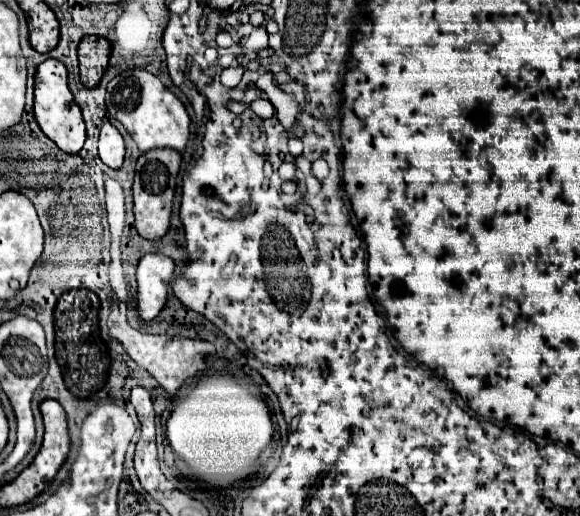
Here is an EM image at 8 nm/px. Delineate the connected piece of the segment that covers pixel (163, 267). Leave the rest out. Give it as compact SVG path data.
M147 253L137 267L137 311L141 319L155 319L167 303L169 281L175 273L171 257L161 253Z

